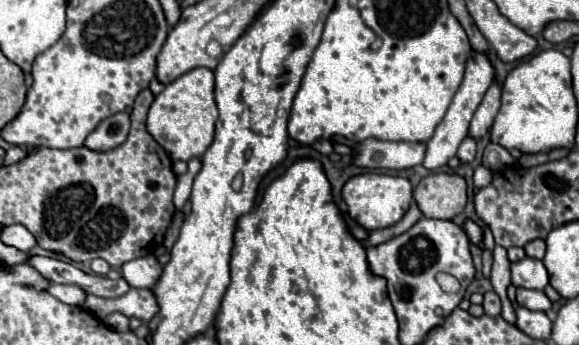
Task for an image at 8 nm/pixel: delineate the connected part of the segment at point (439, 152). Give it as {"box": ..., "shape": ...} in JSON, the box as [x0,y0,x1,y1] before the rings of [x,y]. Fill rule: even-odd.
{"box":[423,52,495,170],"shape":[[[471,52],[469,58],[467,58],[467,68],[465,68],[465,78],[459,86],[459,90],[455,92],[455,98],[443,118],[443,122],[435,128],[435,134],[433,138],[427,142],[427,152],[425,152],[425,160],[423,160],[423,166],[429,168],[429,170],[437,170],[439,166],[447,164],[449,158],[453,158],[457,154],[457,148],[459,144],[467,138],[467,130],[469,130],[469,122],[477,110],[477,106],[481,104],[487,88],[493,84],[493,78],[495,78],[495,70],[489,62],[489,58],[485,54],[479,54],[479,52]]]}

